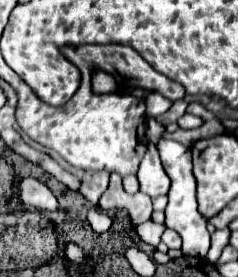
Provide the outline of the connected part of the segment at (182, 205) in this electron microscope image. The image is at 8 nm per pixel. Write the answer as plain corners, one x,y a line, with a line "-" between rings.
160,140
158,144
158,152
160,152
160,160
164,164
166,174
172,180
170,192
168,192
168,206
166,206
166,226
176,230
182,236
182,252
184,256
200,256
204,258
208,248
210,248
210,234
206,230
206,218
202,218
202,214
198,212
198,204
194,200
194,174
192,174
192,156
190,156
190,148
182,146
180,142
174,140

